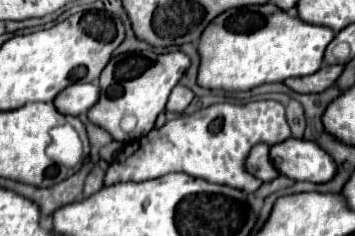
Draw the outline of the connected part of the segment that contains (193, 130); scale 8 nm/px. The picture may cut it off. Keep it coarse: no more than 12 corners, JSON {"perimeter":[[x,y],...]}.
{"perimeter":[[278,101],[218,103],[128,143],[104,185],[186,173],[254,193],[256,143],[290,137]]}

